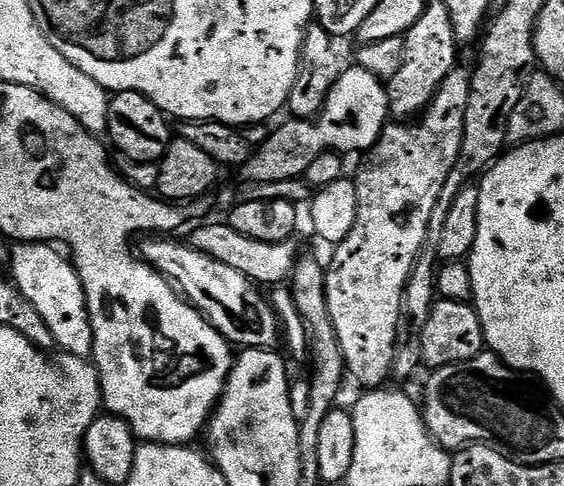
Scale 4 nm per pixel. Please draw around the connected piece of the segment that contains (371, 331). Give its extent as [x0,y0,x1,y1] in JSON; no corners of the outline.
[326,69,472,388]

